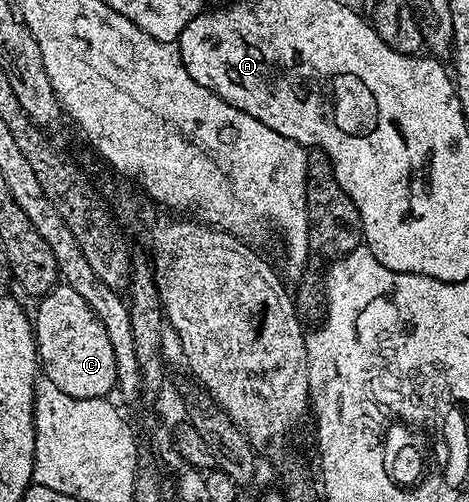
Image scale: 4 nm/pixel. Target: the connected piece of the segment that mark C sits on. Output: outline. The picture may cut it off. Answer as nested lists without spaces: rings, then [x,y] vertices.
[[[56,285],[51,288],[46,295],[39,300],[34,311],[34,330],[36,332],[36,354],[39,366],[42,368],[43,378],[54,381],[62,393],[70,393],[70,397],[79,399],[103,399],[111,396],[111,391],[116,387],[116,366],[114,365],[114,348],[110,346],[110,337],[106,337],[106,329],[98,317],[66,285]]]

